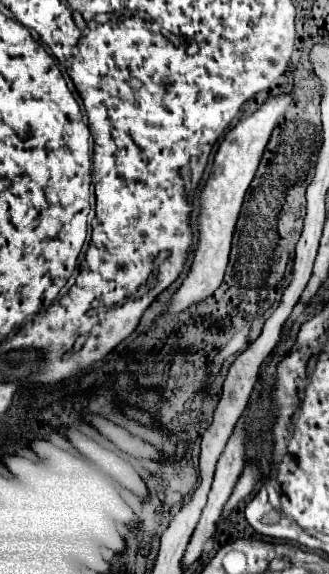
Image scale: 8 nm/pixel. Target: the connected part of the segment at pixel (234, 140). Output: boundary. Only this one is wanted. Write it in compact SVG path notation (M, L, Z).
M284 93L284 95L276 95L266 99L266 103L248 119L240 121L236 127L232 127L224 141L220 143L216 157L214 157L214 165L212 165L212 173L208 177L208 183L202 191L202 215L200 215L200 241L194 253L194 261L192 261L192 269L188 273L188 277L184 279L182 287L176 291L176 295L172 297L172 301L168 303L166 311L176 315L184 309L188 309L194 303L200 303L202 299L206 299L210 293L214 293L226 273L228 267L228 255L230 255L230 247L232 247L232 235L236 229L236 221L244 203L244 195L258 171L262 153L266 149L266 143L272 135L272 129L276 127L278 119L284 117L286 109L294 103L294 95L292 93Z

